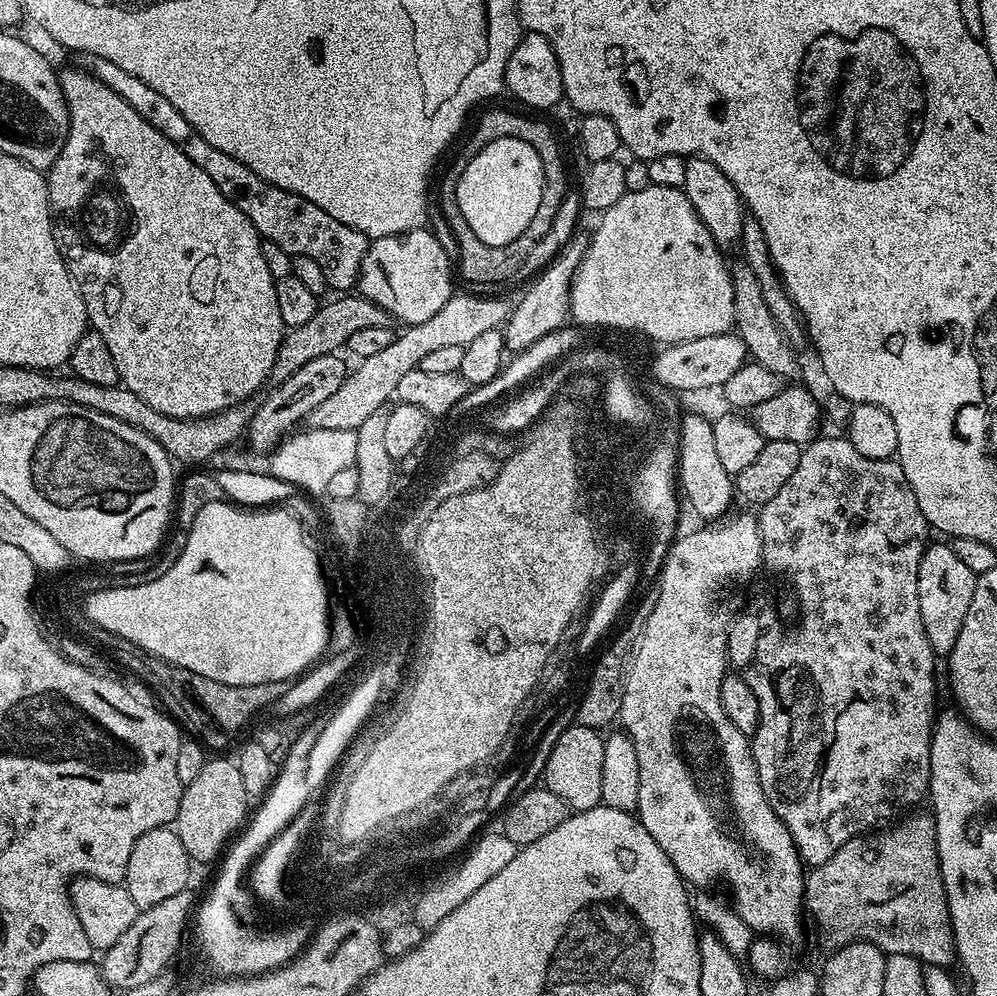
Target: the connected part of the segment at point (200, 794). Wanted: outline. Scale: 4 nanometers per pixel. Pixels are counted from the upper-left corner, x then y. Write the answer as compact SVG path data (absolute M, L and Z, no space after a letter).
M209 759L208 763L202 766L198 778L184 785L182 802L178 806L178 814L174 821L176 833L182 846L186 846L188 857L193 861L215 861L249 819L248 804L250 797L242 787L242 774L238 774L235 759Z

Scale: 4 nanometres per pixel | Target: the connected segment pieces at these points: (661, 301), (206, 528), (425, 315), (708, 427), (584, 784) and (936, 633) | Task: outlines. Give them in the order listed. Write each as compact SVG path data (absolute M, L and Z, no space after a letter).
M649 184L644 190L634 190L625 192L614 206L610 206L599 217L600 225L596 228L596 233L592 232L588 249L577 268L576 276L572 279L571 289L571 319L577 325L589 324L592 328L629 328L629 333L640 333L658 338L658 345L667 346L670 344L680 344L684 340L694 338L710 338L714 334L722 334L733 327L732 322L732 274L729 265L724 265L724 256L721 245L714 242L710 230L698 218L694 206L686 198L683 190L671 188L670 186L658 186Z
M219 500L213 504L202 506L199 510L198 516L194 519L194 524L190 527L190 534L186 541L186 548L182 550L178 560L174 562L174 566L170 566L170 570L166 570L166 574L162 574L162 578L154 578L154 582L146 582L145 585L130 585L126 588L106 588L98 589L96 592L89 592L83 597L84 607L82 612L87 616L88 620L102 630L108 630L112 634L121 635L122 638L129 639L130 642L136 646L141 647L142 650L148 652L152 656L157 656L164 659L168 663L172 663L176 667L184 667L188 671L193 671L194 674L202 674L202 678L213 680L214 682L222 682L226 686L258 686L259 684L275 684L279 685L280 680L291 681L293 678L299 677L301 673L313 667L321 659L323 648L325 644L322 642L322 594L320 592L320 576L314 575L314 562L312 561L312 552L307 552L304 549L304 540L298 535L296 523L294 520L288 520L286 514L276 512L272 507L267 510L249 510L247 507L237 506L231 502Z
M427 227L416 228L396 236L378 236L369 243L366 254L360 259L358 292L370 302L382 306L382 310L392 315L393 321L400 323L401 320L401 325L407 326L427 322L429 318L434 318L434 314L438 314L438 310L442 310L442 306L446 306L446 302L454 295L452 274L454 278L453 261L435 233Z
M696 414L685 415L681 419L680 428L684 431L684 435L682 441L678 443L678 449L680 449L679 491L685 501L688 499L689 506L704 519L701 521L719 521L733 507L731 504L732 500L734 501L734 480L723 468L722 462L718 462L712 420Z
M572 722L552 744L544 760L543 787L550 789L572 812L585 812L599 806L602 798L602 754L605 737L595 728Z
M929 543L920 556L916 575L916 593L918 594L918 614L922 618L922 630L928 639L933 653L947 654L958 636L962 618L970 604L970 594L974 590L976 576L966 570L952 548L947 544Z

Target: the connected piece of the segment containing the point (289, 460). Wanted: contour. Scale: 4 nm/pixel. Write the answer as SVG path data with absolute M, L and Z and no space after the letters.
M313 428L303 431L289 435L271 453L270 472L282 482L292 483L297 490L304 491L305 488L308 492L327 493L331 476L356 464L355 451L358 447L356 433L350 430L314 430Z

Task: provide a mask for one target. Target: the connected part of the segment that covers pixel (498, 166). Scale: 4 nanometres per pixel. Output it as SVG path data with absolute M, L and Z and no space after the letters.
M503 136L488 141L474 158L470 158L466 170L462 170L462 178L458 178L456 183L458 210L482 242L488 246L506 246L525 235L530 220L537 212L538 202L541 201L542 186L543 168L542 161L538 158L538 150L513 136Z

